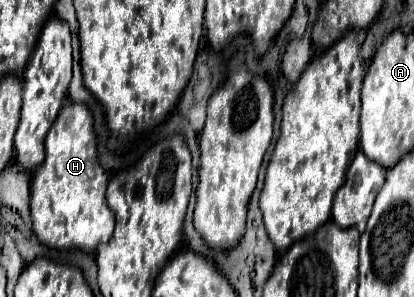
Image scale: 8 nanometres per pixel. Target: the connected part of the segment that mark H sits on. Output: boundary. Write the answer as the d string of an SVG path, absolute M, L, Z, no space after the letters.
M66 104L46 136L44 162L34 168L30 180L30 216L42 244L52 248L80 248L94 252L102 240L110 240L114 212L106 204L108 174L98 162L94 118L86 104Z

